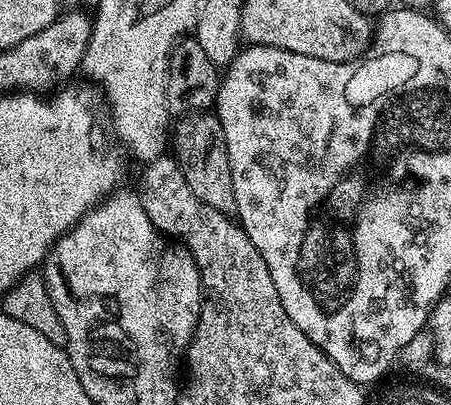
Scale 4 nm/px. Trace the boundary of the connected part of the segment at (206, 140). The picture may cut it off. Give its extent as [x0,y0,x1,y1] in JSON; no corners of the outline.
[172,112,236,215]

